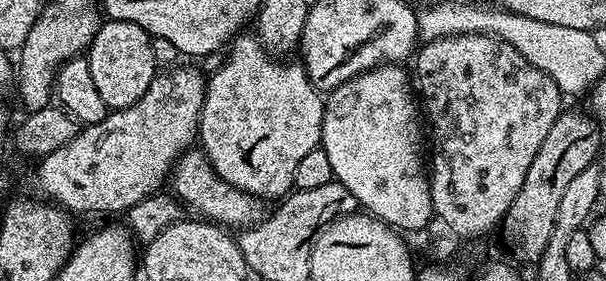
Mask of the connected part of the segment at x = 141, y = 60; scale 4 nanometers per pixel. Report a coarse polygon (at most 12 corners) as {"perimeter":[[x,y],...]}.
{"perimeter":[[107,19],[85,58],[111,111],[157,74],[141,25]]}

